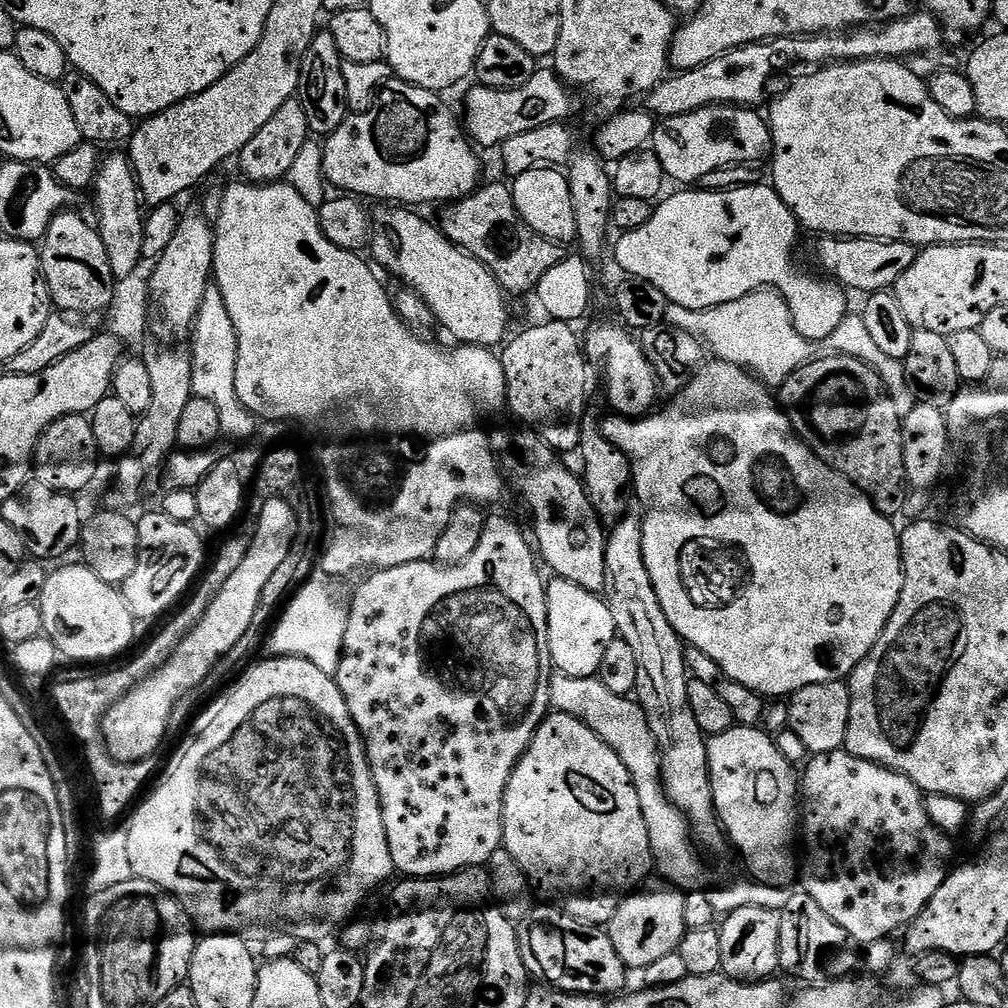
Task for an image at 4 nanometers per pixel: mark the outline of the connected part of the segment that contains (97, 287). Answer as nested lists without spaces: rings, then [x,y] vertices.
[[[65,210],[56,214],[38,248],[40,268],[44,272],[48,294],[52,297],[53,305],[68,314],[96,312],[99,308],[108,310],[118,277],[110,270],[110,258],[99,231],[72,211]]]

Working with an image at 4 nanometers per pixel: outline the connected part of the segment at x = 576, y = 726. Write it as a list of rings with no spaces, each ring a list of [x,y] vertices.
[[[555,710],[549,711],[548,715],[544,717],[530,746],[524,752],[523,758],[516,764],[512,777],[508,779],[508,785],[504,791],[504,843],[502,848],[503,851],[510,854],[510,858],[514,858],[514,862],[524,871],[525,876],[537,889],[540,887],[546,895],[561,896],[564,899],[562,908],[567,915],[593,926],[607,925],[621,902],[621,897],[615,896],[615,892],[624,894],[635,889],[637,887],[635,884],[647,874],[648,868],[650,872],[654,864],[650,834],[646,834],[646,818],[642,818],[642,806],[638,803],[638,790],[634,790],[630,770],[626,770],[626,766],[622,766],[622,758],[618,758],[618,754],[614,754],[614,750],[610,750],[610,746],[606,746],[606,742],[602,742],[602,738],[598,738],[598,734],[594,734],[594,730],[590,730],[590,726],[586,726],[581,720],[570,714]]]

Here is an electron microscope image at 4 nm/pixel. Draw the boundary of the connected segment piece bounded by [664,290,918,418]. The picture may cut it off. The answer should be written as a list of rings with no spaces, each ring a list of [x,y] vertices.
[[[761,290],[706,310],[686,310],[686,306],[669,304],[664,319],[678,330],[699,340],[715,359],[744,368],[772,390],[779,389],[784,380],[794,374],[794,370],[808,361],[839,354],[866,362],[880,375],[888,396],[894,402],[894,410],[898,410],[901,418],[910,414],[910,410],[914,410],[918,402],[910,390],[904,362],[898,358],[890,358],[890,354],[885,354],[879,348],[872,335],[866,331],[866,322],[860,314],[849,314],[842,326],[838,326],[838,330],[830,334],[830,338],[807,340],[802,334],[798,334],[798,330],[794,330],[790,306],[786,306],[783,296],[775,290]]]

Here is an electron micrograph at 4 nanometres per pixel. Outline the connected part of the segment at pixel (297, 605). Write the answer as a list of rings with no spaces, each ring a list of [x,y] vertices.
[[[310,585],[308,592],[298,593],[296,600],[289,602],[268,640],[268,648],[273,657],[300,656],[306,662],[314,662],[322,674],[335,677],[340,651],[344,649],[344,629],[340,626],[332,628],[332,608],[328,604],[320,604],[318,585]]]

